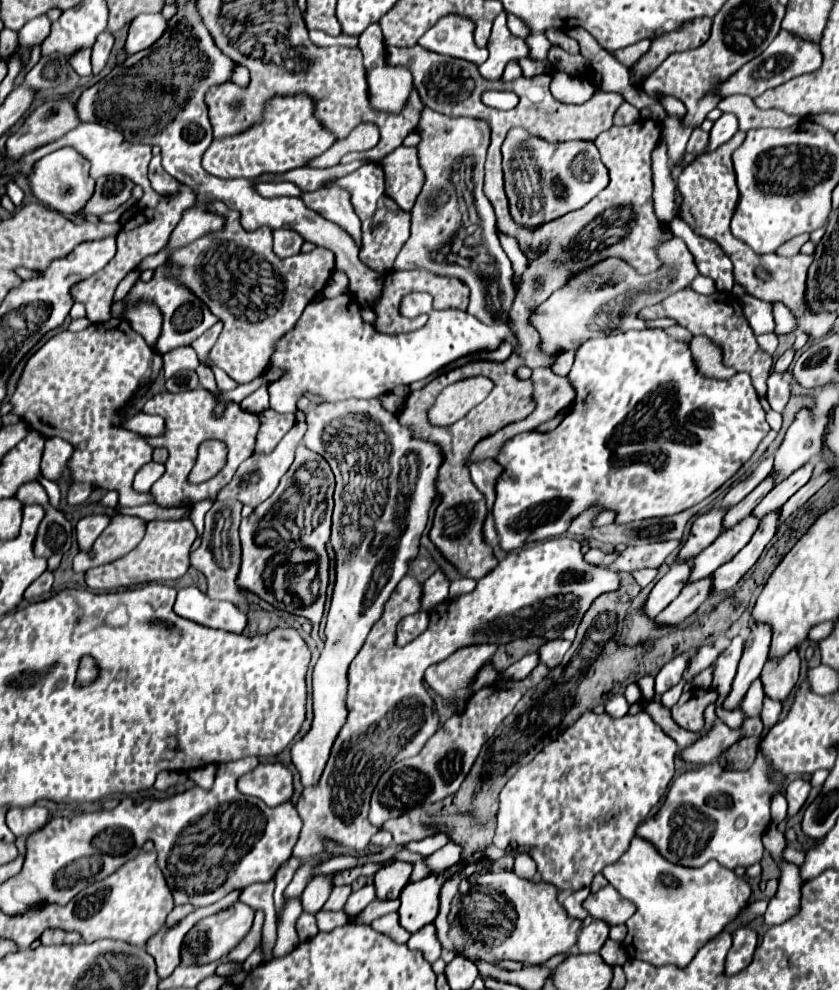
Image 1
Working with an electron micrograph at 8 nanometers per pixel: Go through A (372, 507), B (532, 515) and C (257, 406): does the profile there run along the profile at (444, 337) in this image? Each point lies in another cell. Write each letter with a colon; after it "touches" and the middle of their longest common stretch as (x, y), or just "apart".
A: touches (350, 398)
B: apart
C: touches (269, 395)

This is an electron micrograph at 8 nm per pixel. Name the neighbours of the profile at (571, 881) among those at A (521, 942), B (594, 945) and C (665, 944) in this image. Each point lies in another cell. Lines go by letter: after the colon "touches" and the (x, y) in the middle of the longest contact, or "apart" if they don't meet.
A: touches (550, 883)
B: apart
C: touches (620, 857)

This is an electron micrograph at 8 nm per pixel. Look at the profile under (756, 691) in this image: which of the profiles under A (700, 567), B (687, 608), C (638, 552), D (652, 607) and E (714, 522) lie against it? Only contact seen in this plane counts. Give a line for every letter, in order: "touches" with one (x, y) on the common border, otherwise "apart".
A: apart
B: apart
C: apart
D: apart
E: apart

